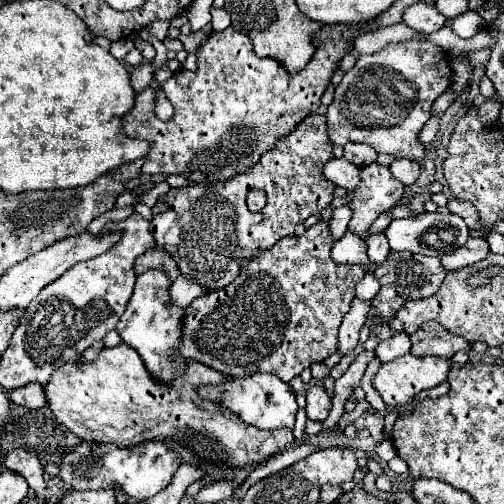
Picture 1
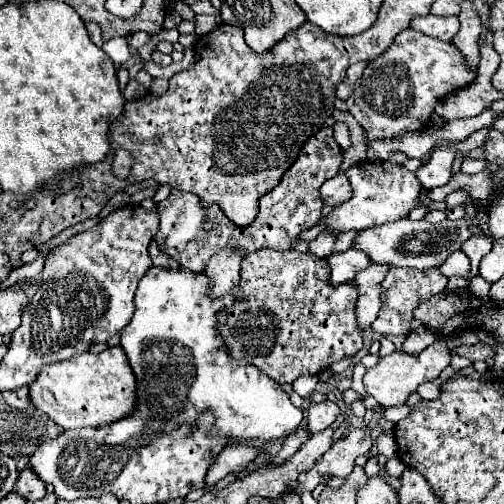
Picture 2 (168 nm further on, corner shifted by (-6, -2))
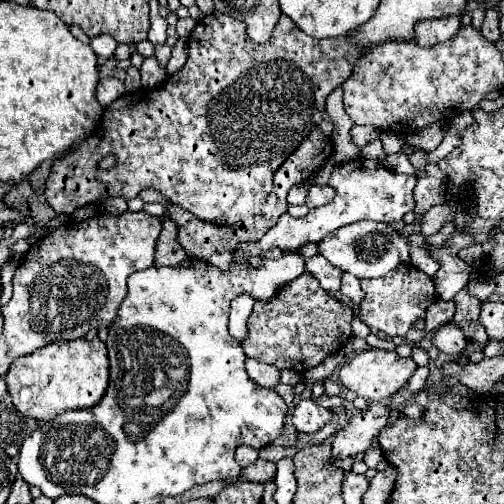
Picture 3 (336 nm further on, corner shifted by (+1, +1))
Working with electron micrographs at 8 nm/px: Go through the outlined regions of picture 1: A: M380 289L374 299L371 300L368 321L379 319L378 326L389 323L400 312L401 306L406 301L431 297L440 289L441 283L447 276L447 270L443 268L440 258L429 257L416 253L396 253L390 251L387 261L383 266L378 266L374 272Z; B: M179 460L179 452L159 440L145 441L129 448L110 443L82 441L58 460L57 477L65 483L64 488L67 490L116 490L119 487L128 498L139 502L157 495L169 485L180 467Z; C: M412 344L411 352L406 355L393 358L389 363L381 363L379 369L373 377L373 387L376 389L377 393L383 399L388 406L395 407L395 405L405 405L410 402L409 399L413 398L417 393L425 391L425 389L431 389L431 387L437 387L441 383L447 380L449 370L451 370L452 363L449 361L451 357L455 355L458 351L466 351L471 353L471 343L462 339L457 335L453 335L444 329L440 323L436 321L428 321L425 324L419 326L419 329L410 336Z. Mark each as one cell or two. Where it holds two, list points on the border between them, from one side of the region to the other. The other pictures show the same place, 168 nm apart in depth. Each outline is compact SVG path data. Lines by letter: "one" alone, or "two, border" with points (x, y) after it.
A: one
B: one
C: two, border (410, 352), (419, 356), (440, 356), (448, 360)

